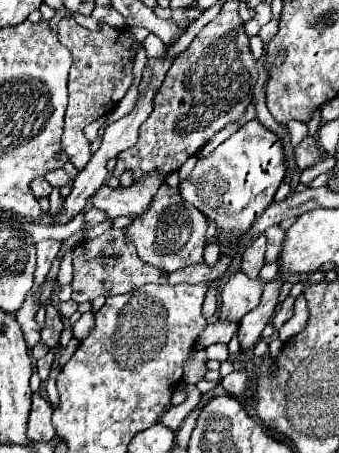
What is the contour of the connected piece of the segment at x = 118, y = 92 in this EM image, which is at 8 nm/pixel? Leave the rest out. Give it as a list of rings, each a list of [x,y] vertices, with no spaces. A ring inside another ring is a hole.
[[[64,18],[58,25],[58,39],[73,54],[73,66],[69,72],[69,106],[65,112],[65,132],[61,146],[69,156],[69,162],[83,170],[91,158],[89,140],[83,134],[83,128],[93,120],[107,116],[115,104],[127,94],[131,86],[131,72],[139,44],[133,42],[127,30],[117,30],[101,22],[99,32],[89,32],[79,26],[73,18]]]

